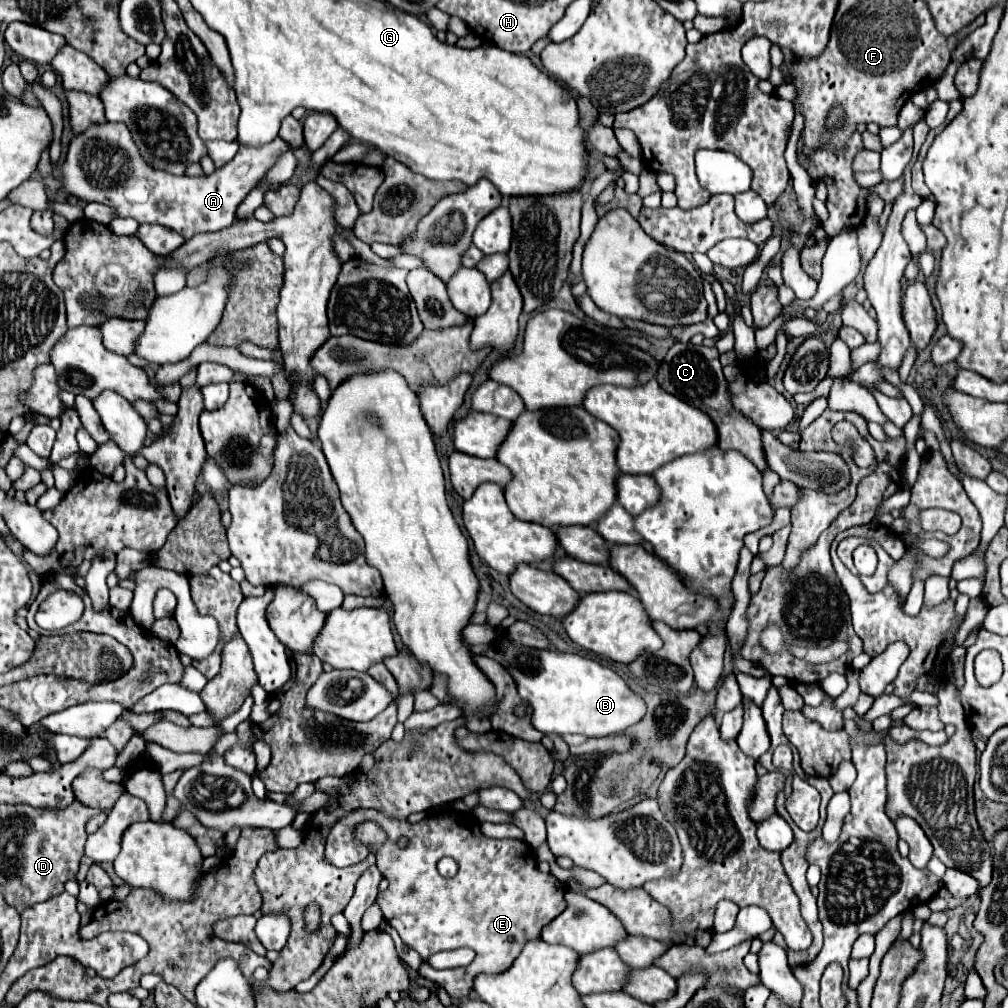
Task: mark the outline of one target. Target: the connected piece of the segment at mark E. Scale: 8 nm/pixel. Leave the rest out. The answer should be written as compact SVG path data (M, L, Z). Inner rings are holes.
M357 810L339 820L327 838L327 848L325 856L333 866L353 866L361 860L367 858L371 848L355 838L355 828L363 822L375 822L383 828L387 834L385 844L381 844L375 850L377 856L377 868L381 870L383 878L389 880L389 888L379 892L377 904L383 910L385 920L399 932L401 940L419 952L423 958L423 964L419 968L419 974L447 990L447 994L453 1000L467 998L469 992L473 990L473 980L479 974L501 974L511 968L513 960L519 956L521 948L529 940L541 938L541 930L549 924L549 920L555 920L565 908L565 886L553 876L553 874L543 874L537 868L537 858L535 850L523 842L523 840L495 840L487 838L479 830L479 820L469 814L469 812L445 812L445 814L435 814L427 816L417 824L409 824L407 820L389 820L387 816L381 816L377 810ZM401 836L409 838L407 848L399 848L397 840ZM443 856L451 856L459 870L453 878L443 878L437 872L437 860ZM467 946L475 950L475 960L465 966L465 968L449 968L449 970L435 970L429 966L429 956L441 950L455 950Z

